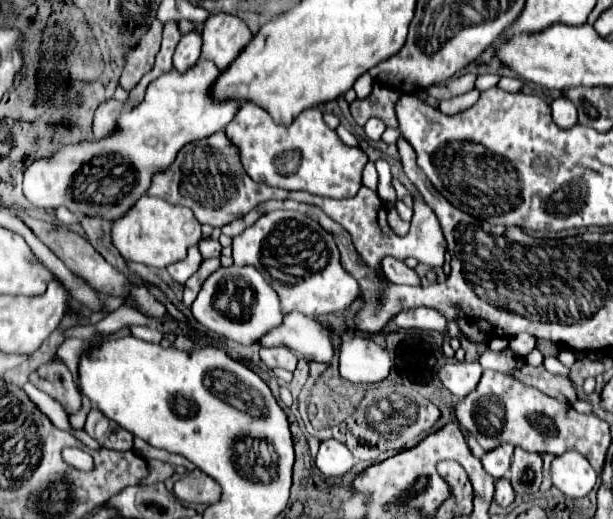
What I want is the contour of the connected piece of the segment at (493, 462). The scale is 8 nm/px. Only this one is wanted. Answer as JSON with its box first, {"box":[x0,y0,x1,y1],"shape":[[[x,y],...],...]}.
{"box":[482,444,514,478],"shape":[[[500,444],[500,448],[494,448],[492,452],[486,452],[486,454],[482,456],[482,466],[484,466],[484,470],[486,470],[490,476],[494,476],[494,478],[508,476],[512,450],[514,450],[514,448],[510,448],[510,444]]]}

